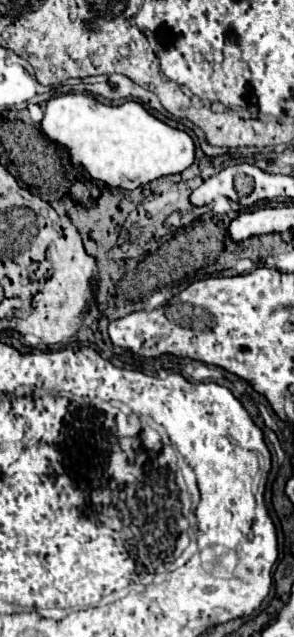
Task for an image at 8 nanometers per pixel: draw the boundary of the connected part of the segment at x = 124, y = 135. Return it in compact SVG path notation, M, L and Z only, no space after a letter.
M66 93L60 97L52 97L44 109L42 133L50 141L68 149L70 163L74 167L84 167L90 173L90 177L116 189L136 189L154 179L160 179L166 175L178 175L184 169L188 169L194 161L192 137L184 131L168 127L166 123L150 115L136 101L126 101L122 105L104 105L104 103L98 103L94 97L88 97L82 93Z

